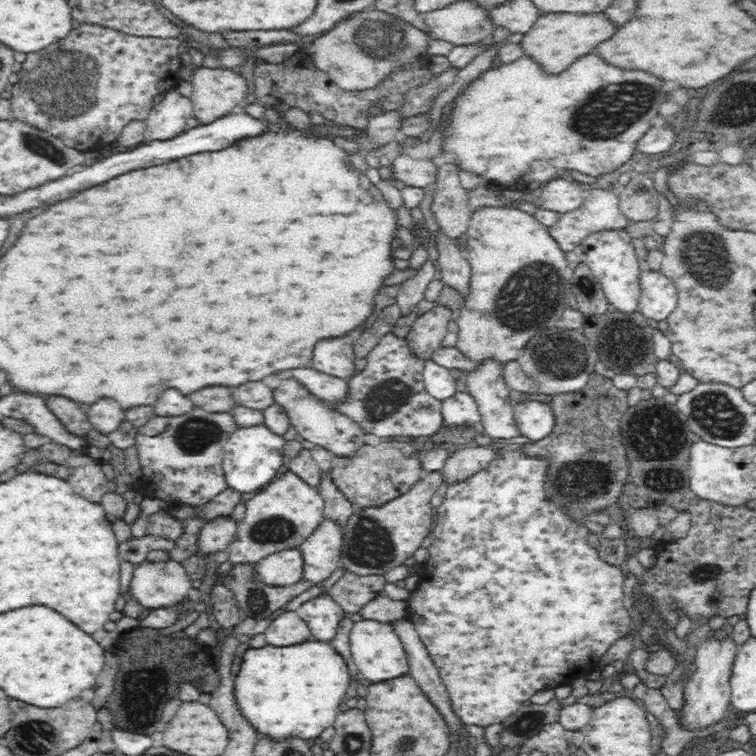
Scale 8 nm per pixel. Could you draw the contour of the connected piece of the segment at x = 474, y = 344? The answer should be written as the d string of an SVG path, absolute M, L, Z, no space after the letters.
M484 206L473 211L465 233L464 255L471 266L471 275L467 293L462 296L462 307L454 317L459 326L457 347L466 357L479 363L484 360L502 364L516 361L528 340L554 328L564 309L569 307L571 292L567 290L568 279L562 276L570 272L566 255L548 234L547 227L518 207Z

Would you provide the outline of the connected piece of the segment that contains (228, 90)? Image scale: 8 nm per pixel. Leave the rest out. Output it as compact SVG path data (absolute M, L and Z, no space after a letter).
M196 68L191 84L193 116L204 126L239 110L248 92L246 79L240 73L222 68Z

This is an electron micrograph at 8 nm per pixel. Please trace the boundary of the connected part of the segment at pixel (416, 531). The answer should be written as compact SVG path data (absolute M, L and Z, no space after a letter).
M442 472L427 473L408 492L382 506L360 508L356 513L343 524L343 545L340 555L342 570L345 573L354 574L360 577L376 575L384 577L390 570L404 565L404 560L412 558L414 552L422 546L426 536L430 536L433 524L434 508L431 506L431 499L435 491L443 482Z

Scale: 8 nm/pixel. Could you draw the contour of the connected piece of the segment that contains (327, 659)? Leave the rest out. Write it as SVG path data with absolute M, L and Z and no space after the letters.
M316 640L304 641L300 644L293 644L287 647L275 647L272 645L266 645L259 648L250 648L242 656L241 663L239 665L237 676L235 679L234 694L236 695L236 702L240 711L244 713L246 719L252 723L252 726L256 728L260 735L270 735L274 739L283 739L286 737L300 737L306 740L317 738L321 732L324 732L326 728L333 726L338 714L338 706L342 704L342 698L346 696L348 688L350 688L350 672L346 667L346 660L338 653L337 649L333 647L330 642L322 642Z

